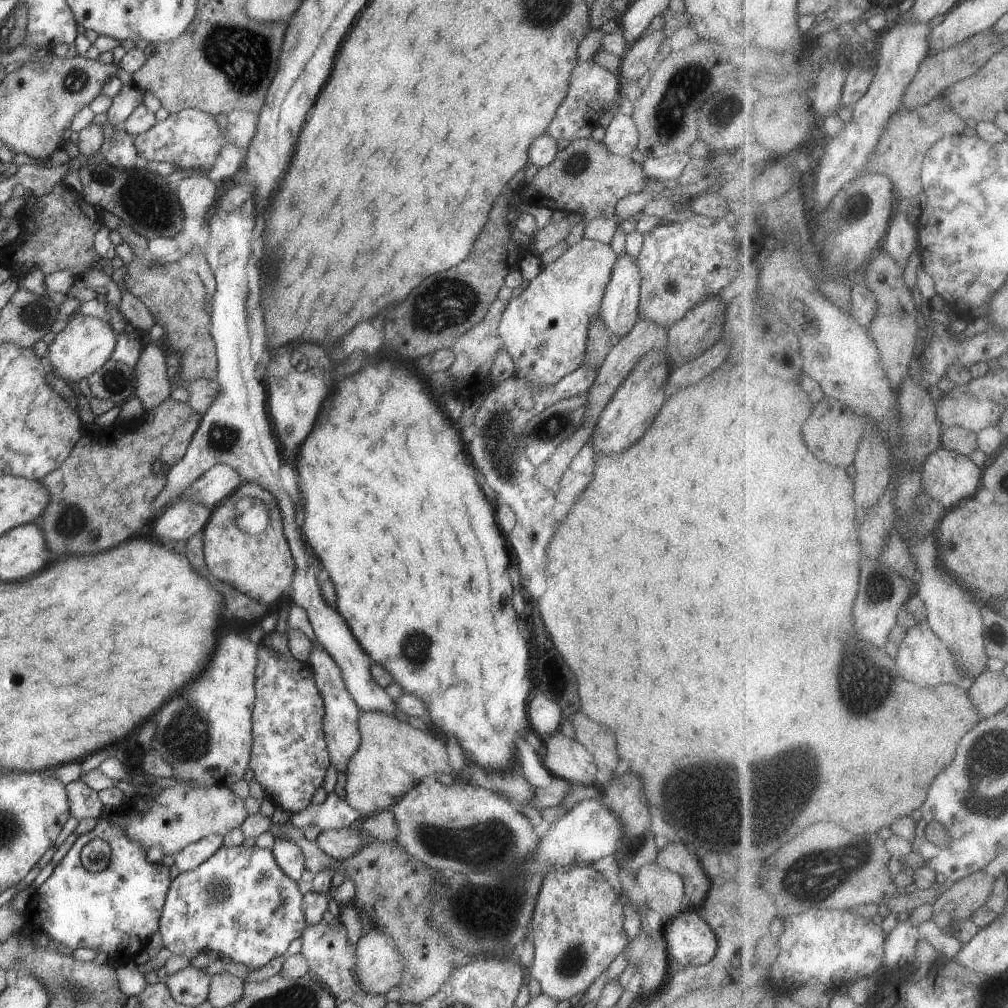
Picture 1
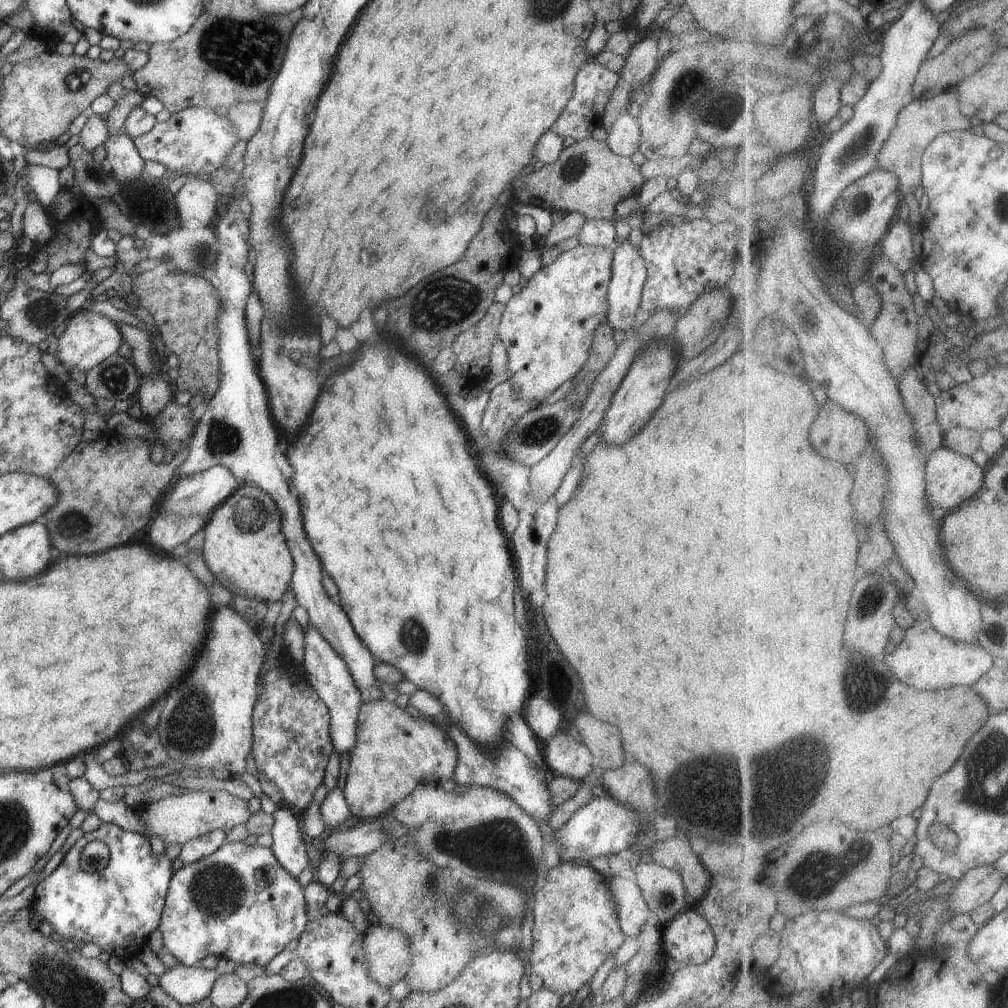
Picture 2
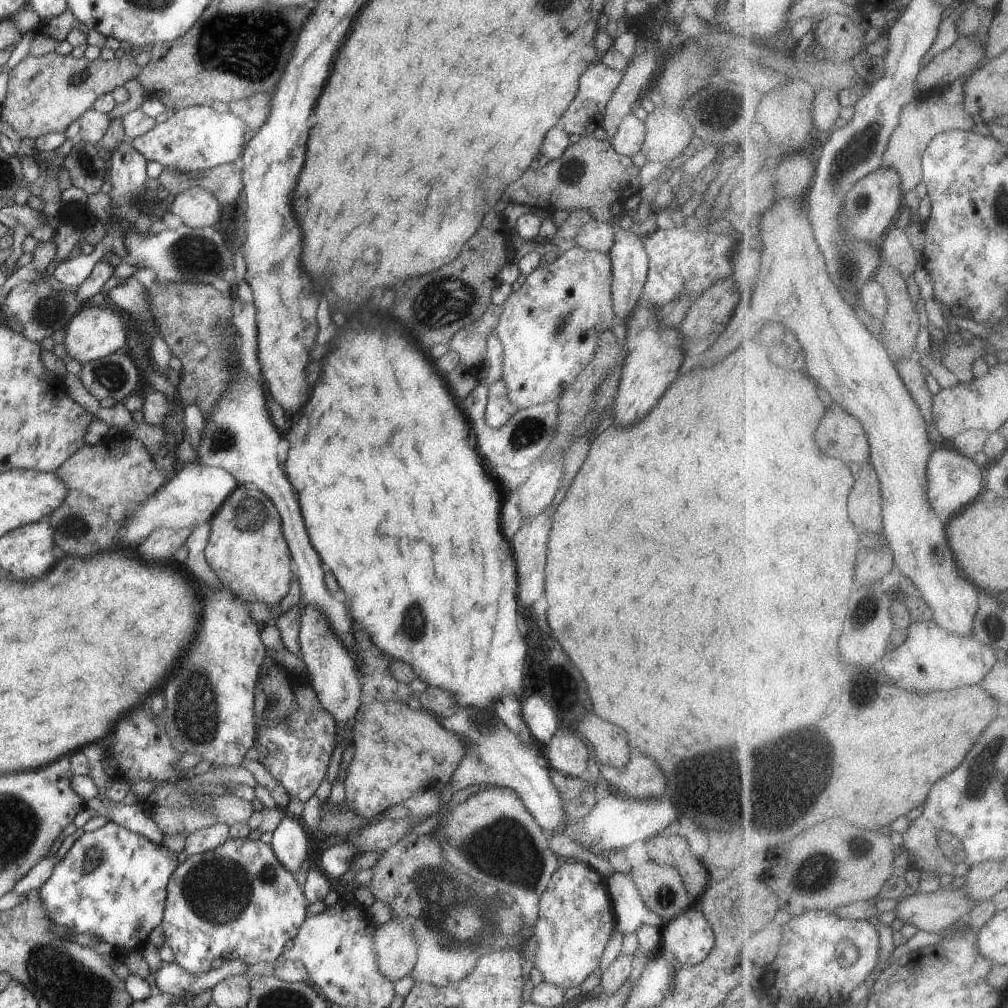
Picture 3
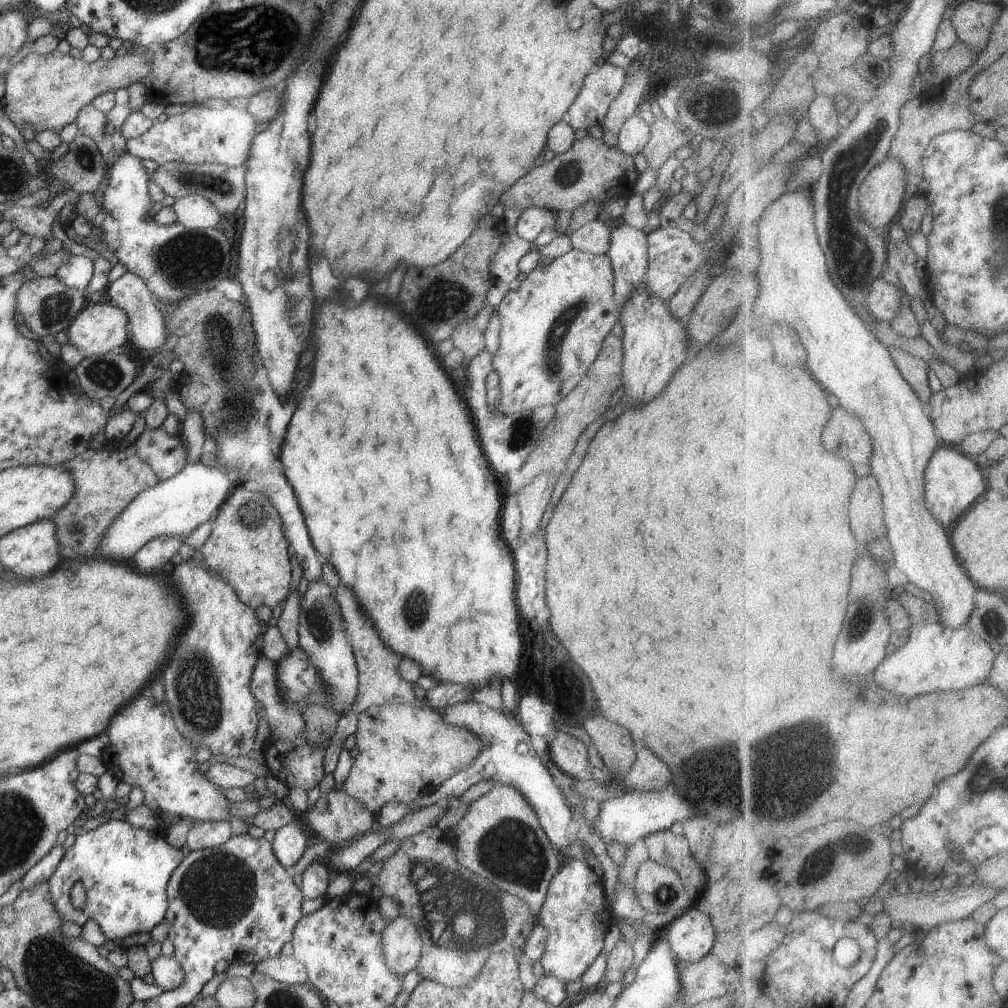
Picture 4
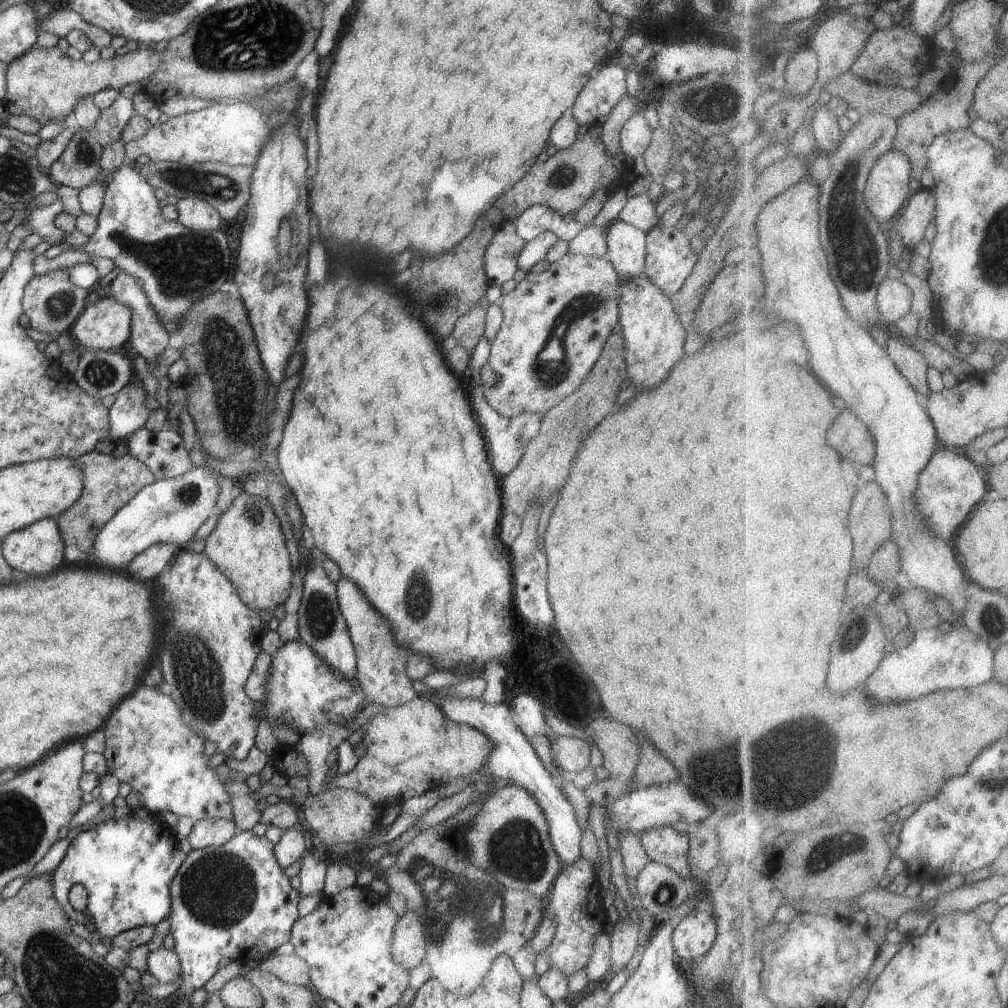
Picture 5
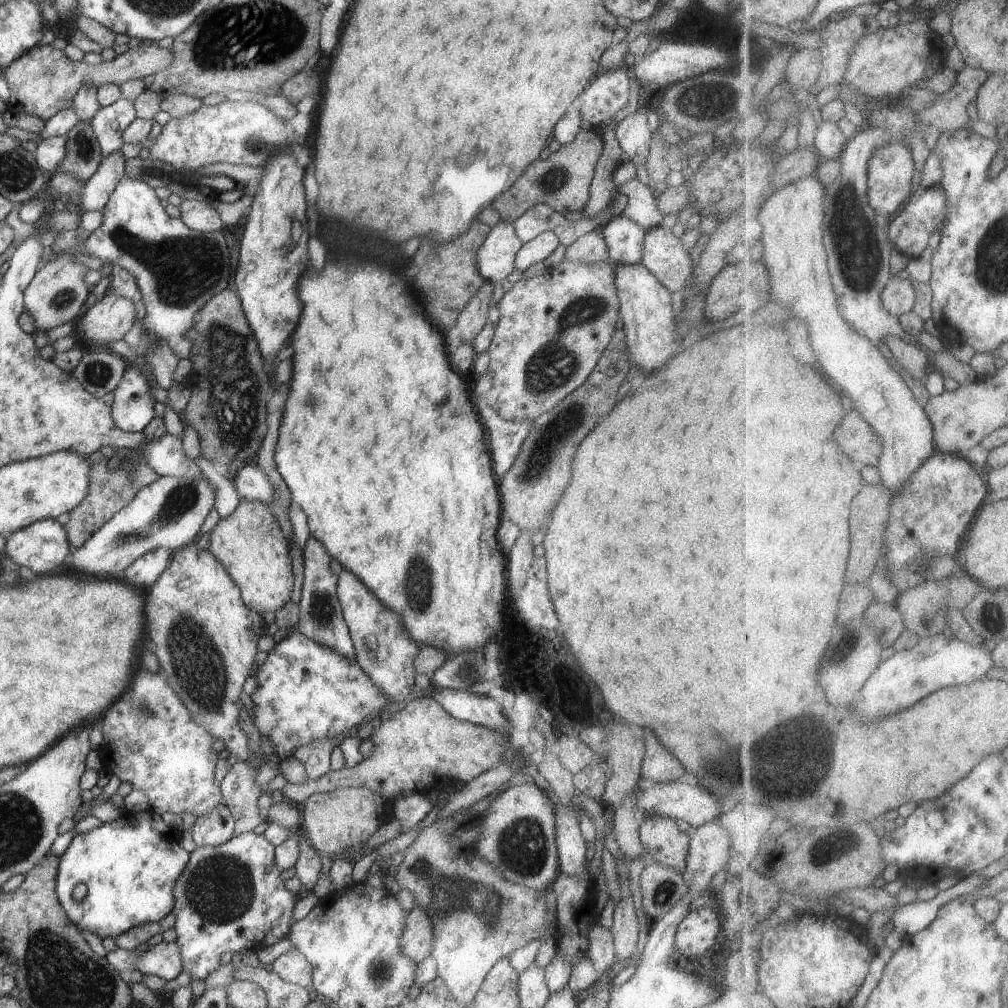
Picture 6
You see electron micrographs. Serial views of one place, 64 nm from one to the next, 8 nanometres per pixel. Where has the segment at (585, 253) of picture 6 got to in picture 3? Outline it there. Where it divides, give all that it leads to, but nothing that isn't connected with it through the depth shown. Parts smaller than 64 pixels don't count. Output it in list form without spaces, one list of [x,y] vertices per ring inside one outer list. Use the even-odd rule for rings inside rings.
[[[591,220],[584,224],[573,239],[576,246],[595,252],[609,252],[616,234],[615,221],[599,222]]]

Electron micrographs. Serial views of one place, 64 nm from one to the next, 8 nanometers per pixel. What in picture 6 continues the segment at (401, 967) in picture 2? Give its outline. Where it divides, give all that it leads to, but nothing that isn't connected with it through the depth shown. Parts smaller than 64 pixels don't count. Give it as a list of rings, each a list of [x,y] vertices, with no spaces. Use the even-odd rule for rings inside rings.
[[[416,905],[408,912],[400,941],[400,952],[416,964],[433,952],[435,928],[426,906]]]

